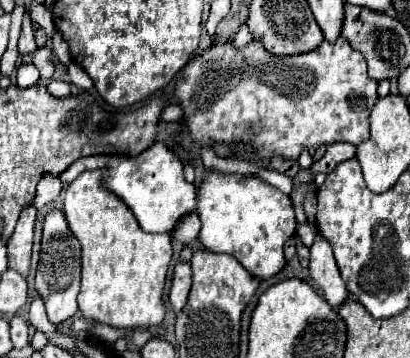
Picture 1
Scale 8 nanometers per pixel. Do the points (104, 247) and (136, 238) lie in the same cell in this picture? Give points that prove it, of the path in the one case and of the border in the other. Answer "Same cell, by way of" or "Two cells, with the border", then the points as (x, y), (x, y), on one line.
Same cell, by way of (115, 247), (135, 236)

